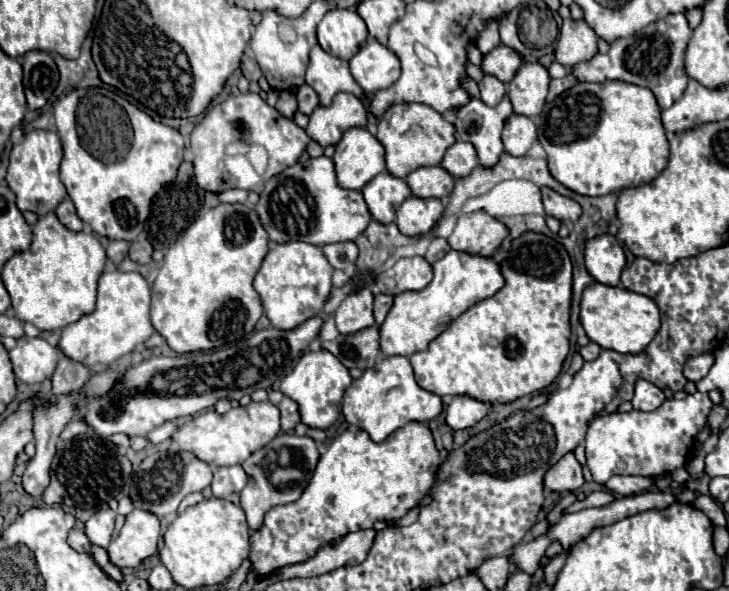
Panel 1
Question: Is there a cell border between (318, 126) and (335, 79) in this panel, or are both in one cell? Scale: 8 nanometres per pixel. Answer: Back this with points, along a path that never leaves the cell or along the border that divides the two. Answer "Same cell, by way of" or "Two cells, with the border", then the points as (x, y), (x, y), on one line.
Two cells, with the border (318, 106), (330, 106), (330, 104), (332, 104), (332, 100), (336, 97), (336, 94), (339, 94), (340, 92), (354, 94), (357, 98), (364, 99)

